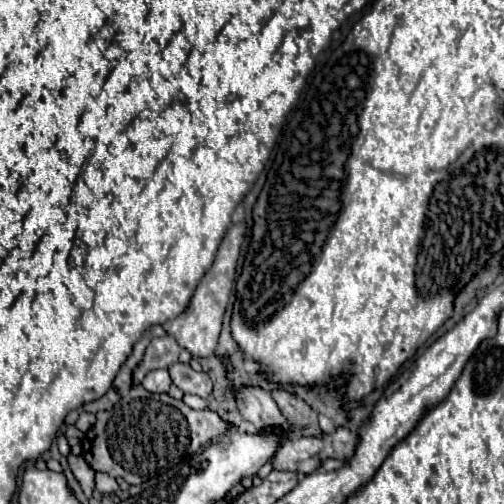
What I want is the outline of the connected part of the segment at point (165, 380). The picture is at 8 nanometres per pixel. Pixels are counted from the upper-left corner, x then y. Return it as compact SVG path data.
M157 369L145 375L145 379L141 381L141 385L149 391L149 393L167 393L171 387L171 377L165 369Z

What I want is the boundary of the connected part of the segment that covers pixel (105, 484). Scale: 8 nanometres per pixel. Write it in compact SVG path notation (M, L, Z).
M95 473L95 489L105 495L105 493L115 493L119 489L119 485L107 473Z

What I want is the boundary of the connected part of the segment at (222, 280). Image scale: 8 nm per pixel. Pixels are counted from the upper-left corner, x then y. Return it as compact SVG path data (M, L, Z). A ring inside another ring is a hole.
M245 223L233 225L229 229L229 233L225 235L225 239L221 241L215 261L209 267L209 271L205 273L205 277L199 281L187 309L177 315L171 321L165 321L161 327L167 331L167 335L175 337L175 341L187 349L193 357L211 357L219 339L219 331L221 331L221 323L223 323L223 313L227 309L229 303L229 293L235 281L235 269L237 269L237 257L239 257L239 249L243 243L243 233L245 233Z

